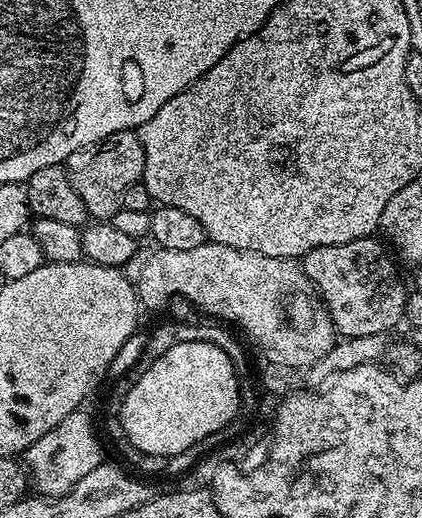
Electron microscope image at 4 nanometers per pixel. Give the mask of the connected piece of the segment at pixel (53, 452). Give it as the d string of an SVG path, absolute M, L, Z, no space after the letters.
M86 411L68 415L68 419L48 431L48 435L40 435L40 439L36 439L36 443L32 443L32 447L24 454L24 465L28 470L29 480L33 488L35 485L38 488L35 490L44 497L59 497L72 491L72 487L76 487L76 483L80 483L80 479L84 479L84 475L92 471L92 467L103 464L103 461L98 433L94 430Z

